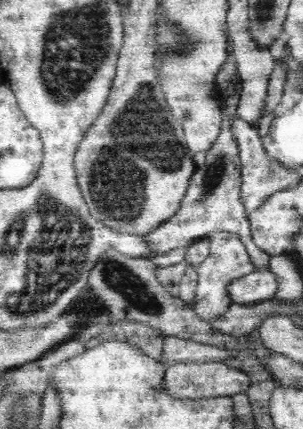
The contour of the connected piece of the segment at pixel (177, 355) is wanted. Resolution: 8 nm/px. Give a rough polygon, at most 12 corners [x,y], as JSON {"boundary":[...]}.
{"boundary":[[178,336],[163,339],[159,362],[166,371],[179,362],[224,362],[226,348]]}

